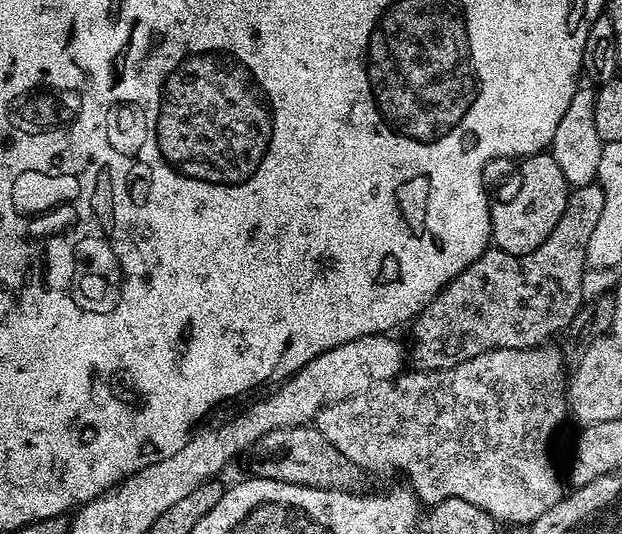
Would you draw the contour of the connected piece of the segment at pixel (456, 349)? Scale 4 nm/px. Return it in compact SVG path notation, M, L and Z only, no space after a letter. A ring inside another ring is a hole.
M601 186L573 187L564 216L560 216L556 228L552 228L548 240L544 240L540 248L524 256L512 256L503 250L488 248L476 261L468 264L468 268L453 278L413 319L414 347L411 345L408 350L413 365L419 370L450 370L456 364L464 364L464 360L472 360L472 356L480 356L489 350L532 348L549 343L553 334L561 335L584 305L582 277L588 273L588 239L600 221L602 209L604 192Z

